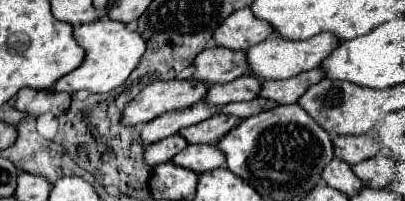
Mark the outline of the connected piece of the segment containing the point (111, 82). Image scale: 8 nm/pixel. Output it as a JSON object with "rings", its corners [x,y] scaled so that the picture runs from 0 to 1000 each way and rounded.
{"rings":[[[244,95],[244,104],[215,114],[215,124],[180,134],[180,184],[210,244],[210,294],[180,363],[151,383],[136,413],[136,433],[131,433],[136,453],[269,463],[274,443],[289,443],[309,413],[309,393],[343,323],[348,274],[358,264],[358,204],[348,194],[348,174],[323,154],[323,134],[314,134],[294,104],[274,104],[274,95]]]}

